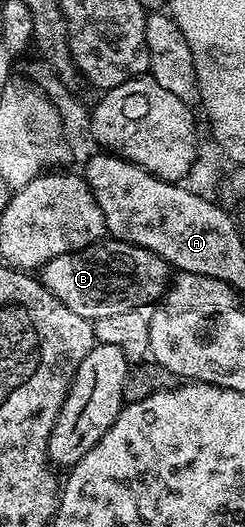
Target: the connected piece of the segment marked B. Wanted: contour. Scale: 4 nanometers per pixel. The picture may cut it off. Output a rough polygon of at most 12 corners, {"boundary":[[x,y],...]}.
{"boundary":[[98,240],[55,256],[39,281],[96,320],[164,299],[171,266]]}

